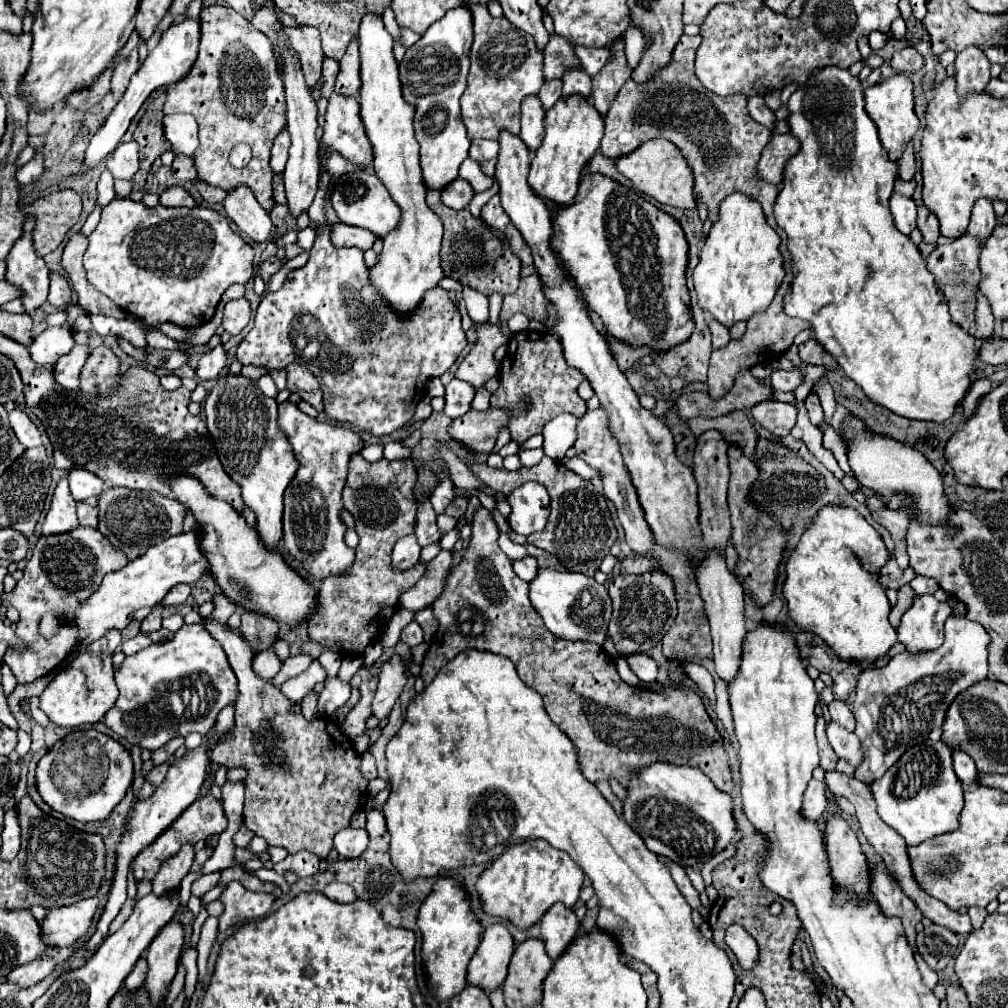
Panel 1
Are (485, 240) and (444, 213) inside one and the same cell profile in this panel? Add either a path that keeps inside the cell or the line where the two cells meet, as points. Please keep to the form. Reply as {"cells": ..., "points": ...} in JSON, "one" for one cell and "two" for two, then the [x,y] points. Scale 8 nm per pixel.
{"cells":"one","points":[[474,239]]}

